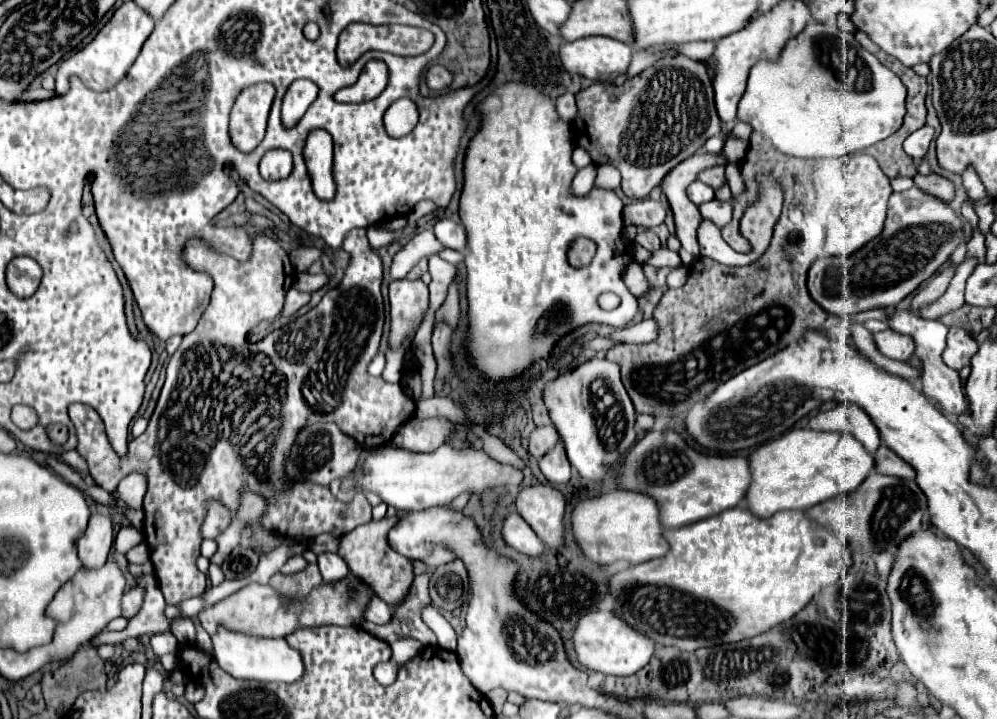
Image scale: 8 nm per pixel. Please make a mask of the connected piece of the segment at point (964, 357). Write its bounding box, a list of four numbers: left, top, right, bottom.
[943,328,977,370]

